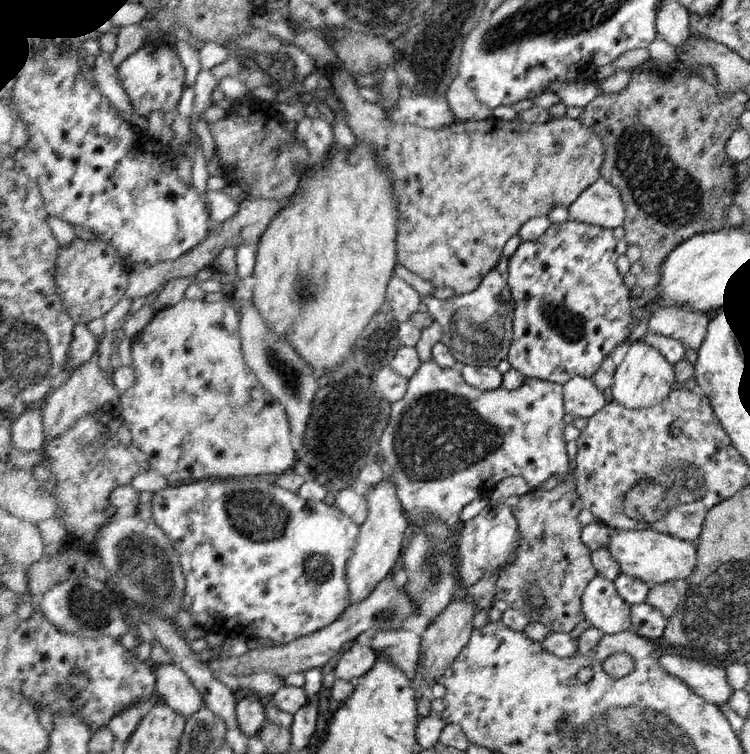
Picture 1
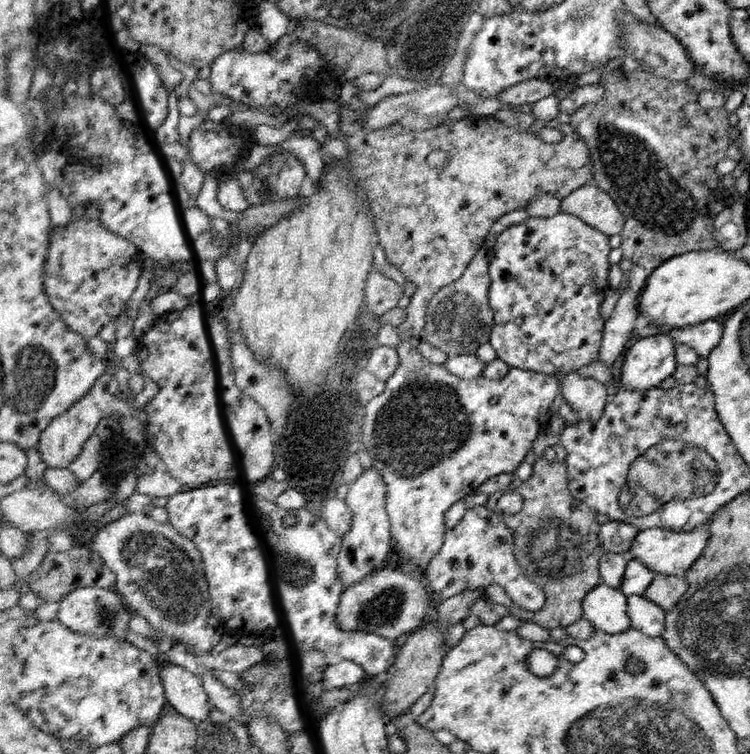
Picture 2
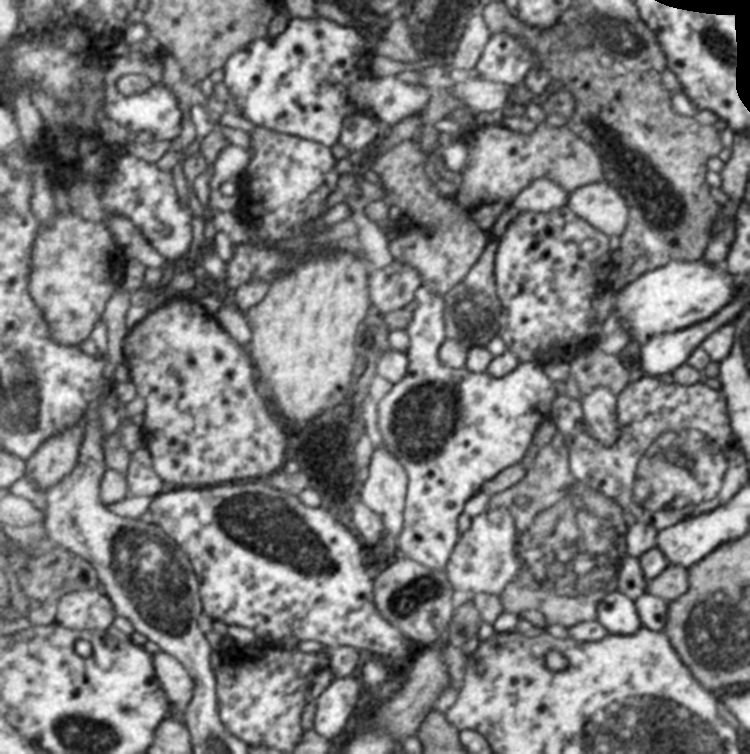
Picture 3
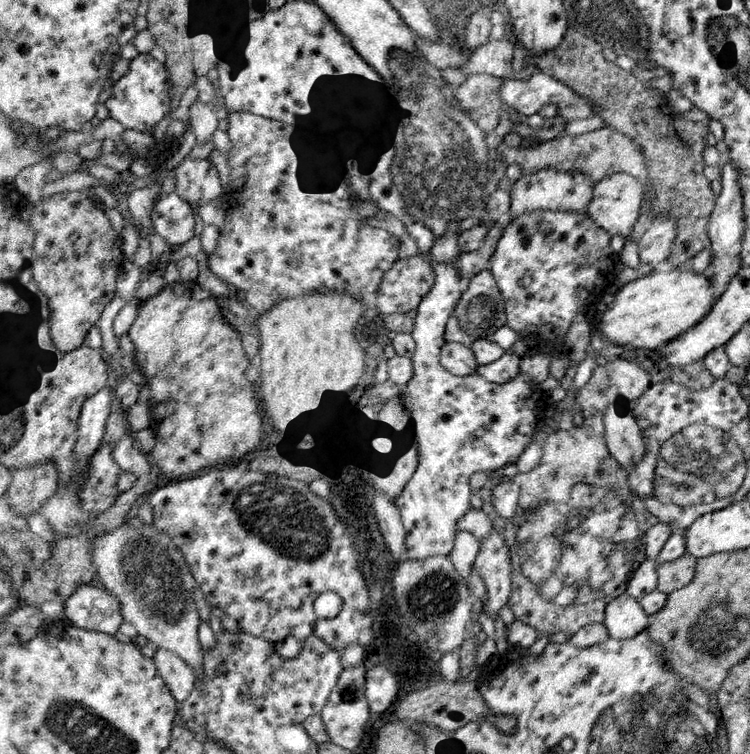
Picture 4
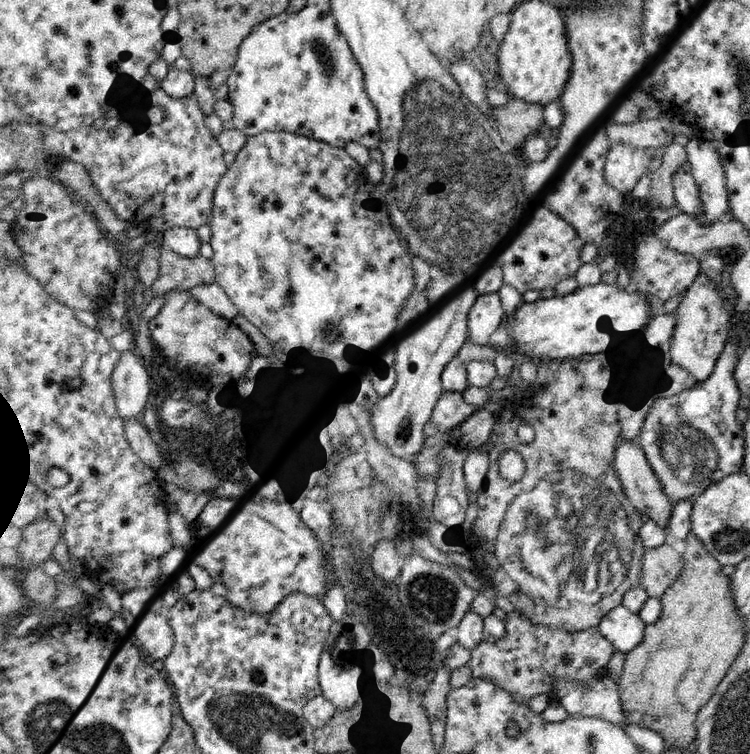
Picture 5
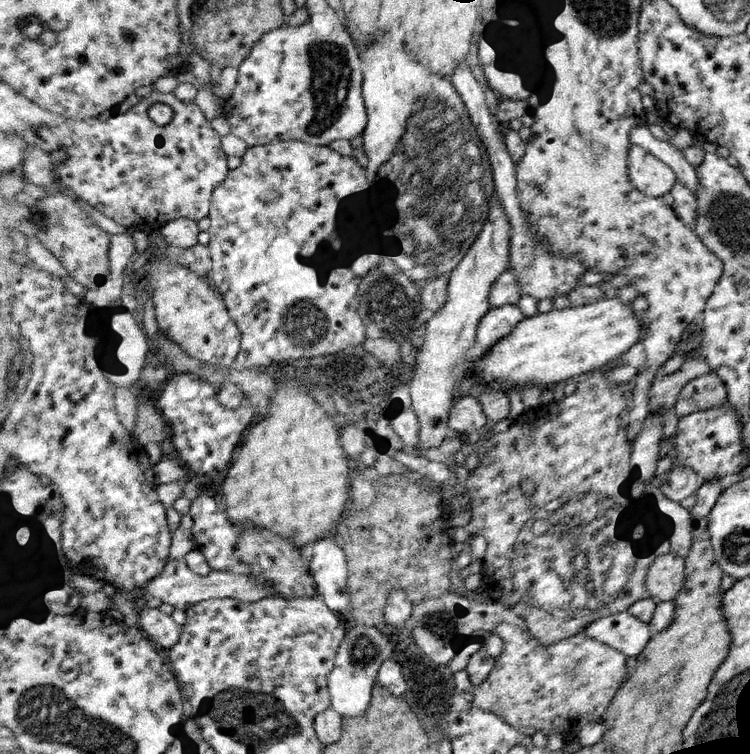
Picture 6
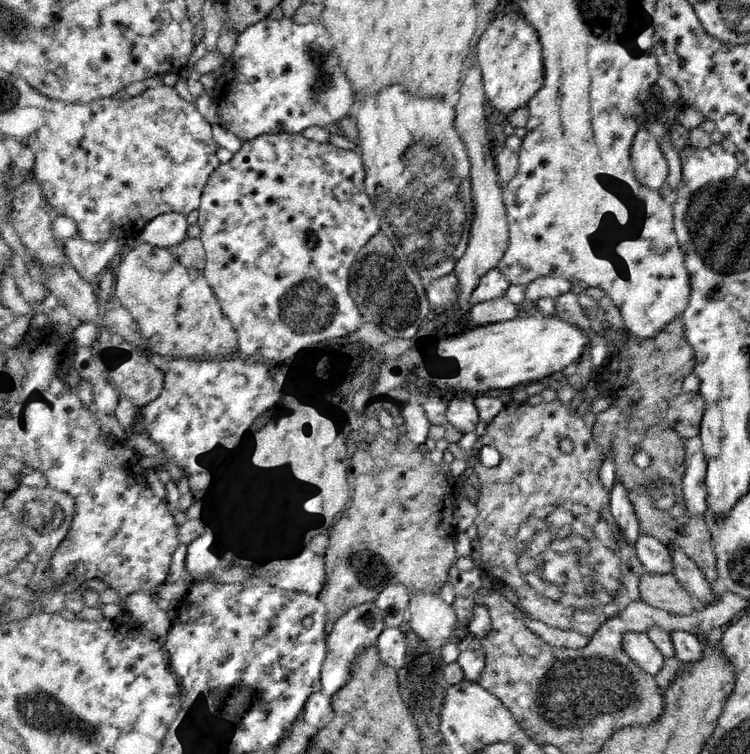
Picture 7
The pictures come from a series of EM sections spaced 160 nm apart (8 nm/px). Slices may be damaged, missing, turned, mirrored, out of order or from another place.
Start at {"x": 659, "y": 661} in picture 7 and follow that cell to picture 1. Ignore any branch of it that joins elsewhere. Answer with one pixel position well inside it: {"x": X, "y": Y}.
{"x": 605, "y": 609}

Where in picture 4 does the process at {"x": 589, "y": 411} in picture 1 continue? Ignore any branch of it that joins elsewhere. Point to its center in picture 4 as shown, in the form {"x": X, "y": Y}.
{"x": 626, "y": 439}

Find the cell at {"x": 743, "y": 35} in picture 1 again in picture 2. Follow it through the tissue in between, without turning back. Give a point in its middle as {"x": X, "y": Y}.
{"x": 747, "y": 32}

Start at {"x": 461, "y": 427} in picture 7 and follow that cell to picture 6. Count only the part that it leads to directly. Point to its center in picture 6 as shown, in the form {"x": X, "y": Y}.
{"x": 468, "y": 416}

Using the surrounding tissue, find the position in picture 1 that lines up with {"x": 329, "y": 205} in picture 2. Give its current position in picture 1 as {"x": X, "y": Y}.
{"x": 345, "y": 204}

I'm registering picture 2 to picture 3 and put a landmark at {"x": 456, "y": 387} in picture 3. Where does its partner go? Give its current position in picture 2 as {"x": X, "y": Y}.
{"x": 447, "y": 390}

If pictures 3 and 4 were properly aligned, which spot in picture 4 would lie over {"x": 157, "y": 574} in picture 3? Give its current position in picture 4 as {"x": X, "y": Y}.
{"x": 154, "y": 575}

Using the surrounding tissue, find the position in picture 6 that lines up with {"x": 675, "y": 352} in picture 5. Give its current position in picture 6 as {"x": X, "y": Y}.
{"x": 705, "y": 355}

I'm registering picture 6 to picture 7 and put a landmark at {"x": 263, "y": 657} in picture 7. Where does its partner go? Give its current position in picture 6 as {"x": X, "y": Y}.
{"x": 268, "y": 670}

